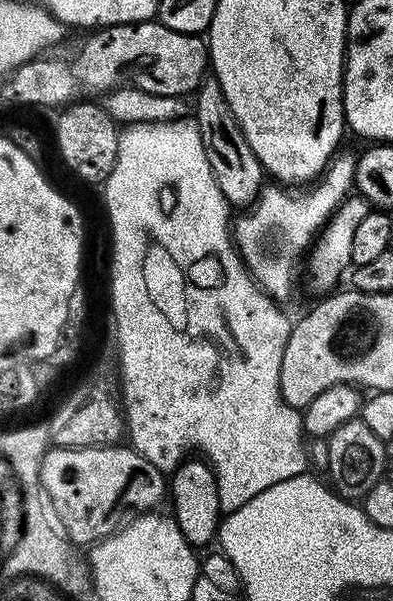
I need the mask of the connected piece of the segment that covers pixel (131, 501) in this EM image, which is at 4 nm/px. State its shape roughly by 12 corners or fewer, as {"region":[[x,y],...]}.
{"region":[[129,445],[55,447],[39,484],[93,545],[153,512],[168,479]]}

